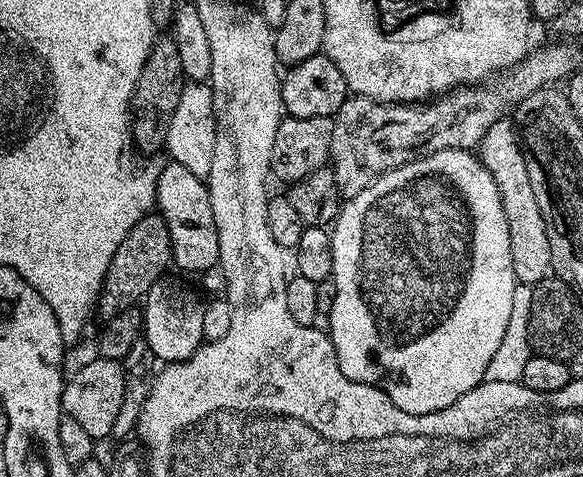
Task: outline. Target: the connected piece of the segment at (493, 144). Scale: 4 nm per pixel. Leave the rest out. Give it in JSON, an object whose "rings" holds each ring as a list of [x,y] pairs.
{"rings":[[[506,118],[497,120],[478,145],[476,155],[488,174],[496,178],[496,186],[504,202],[504,218],[508,218],[508,238],[512,246],[515,281],[531,286],[538,284],[551,275],[552,250],[548,247],[548,229],[544,227],[544,214],[540,214],[536,194],[532,194],[532,181],[528,179],[528,166],[515,125]]]}

